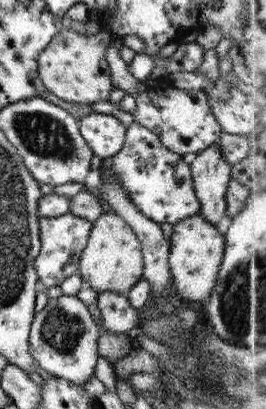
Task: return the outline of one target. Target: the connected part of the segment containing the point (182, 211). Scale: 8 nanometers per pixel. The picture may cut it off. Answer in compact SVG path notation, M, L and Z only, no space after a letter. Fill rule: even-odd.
M134 121L127 127L124 146L104 162L104 165L100 165L100 191L103 192L108 177L116 177L138 210L150 220L175 225L185 218L200 214L201 204L194 190L188 158L168 150L157 134L139 122Z

